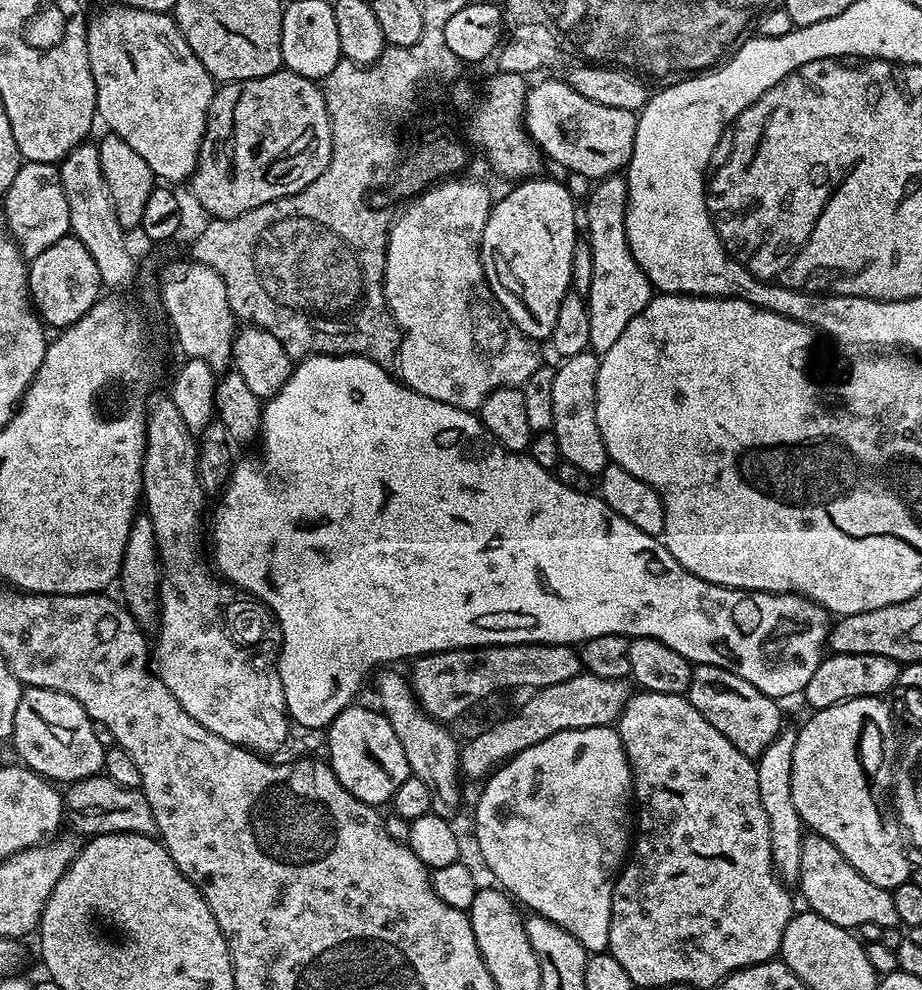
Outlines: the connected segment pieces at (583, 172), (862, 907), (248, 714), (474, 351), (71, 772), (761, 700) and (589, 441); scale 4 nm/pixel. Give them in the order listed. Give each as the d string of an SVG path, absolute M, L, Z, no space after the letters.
M567 79L544 80L533 83L524 100L525 128L533 143L540 148L541 153L554 162L560 162L573 177L585 176L589 182L603 180L606 176L615 176L621 170L627 169L628 159L634 150L634 134L638 123L637 113L630 110L614 110L614 106L602 106L598 102L590 102L578 90L574 90Z
M815 834L805 835L802 842L802 874L798 891L811 911L818 913L826 922L834 922L834 926L854 930L862 926L862 922L874 922L877 926L894 928L900 924L898 910L894 910L894 898L887 888L874 886L874 882L866 882L842 853L834 846L834 842L826 842L826 838Z
M171 406L156 408L153 412L151 409L144 437L142 504L154 522L156 546L162 565L158 612L160 633L156 640L154 636L150 667L168 687L170 694L178 698L182 710L186 710L194 722L206 726L206 730L257 754L283 749L290 739L290 717L278 671L280 626L268 605L249 592L233 588L215 575L208 576L208 568L200 557L200 515L204 512L206 493L196 469L197 437L186 426L186 422L182 422L182 414L178 414Z
M449 178L437 183L426 192L421 192L411 202L403 205L404 213L397 220L391 221L386 232L384 245L384 303L388 305L390 314L396 320L396 327L400 329L400 345L394 357L395 375L401 384L410 390L422 394L426 398L434 398L438 402L446 402L455 408L461 408L470 413L475 413L486 402L486 398L494 390L499 388L520 388L534 374L534 370L542 367L537 341L528 339L522 330L506 314L506 310L496 301L496 295L490 290L488 279L482 266L480 257L480 243L482 242L482 230L486 230L486 218L490 214L494 203L493 193L484 184L476 180L460 180L464 178Z
M25 687L20 694L18 710L14 713L14 730L10 737L10 744L16 747L19 763L29 768L31 772L37 772L46 780L53 782L71 782L73 780L85 780L88 776L95 776L104 767L104 753L106 749L102 742L94 734L92 719L70 698L70 694L62 694L58 690L46 690L45 688Z
M695 665L686 695L694 710L698 710L698 714L702 714L702 718L722 734L722 738L730 738L730 742L734 742L734 746L747 756L760 757L781 730L780 708L776 705L779 703L762 694L758 686L750 686L746 678L738 678L738 674L730 674L730 670L725 668Z
M589 350L565 356L559 363L560 368L557 367L554 371L554 422L550 431L558 438L563 463L578 466L578 470L599 474L610 462L596 417L596 383L600 356Z

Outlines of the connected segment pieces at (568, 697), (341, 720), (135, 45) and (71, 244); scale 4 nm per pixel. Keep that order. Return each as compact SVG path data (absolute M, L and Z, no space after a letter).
M586 671L574 678L566 678L566 682L535 689L529 695L532 697L513 716L490 725L473 740L463 741L459 749L459 771L465 777L468 775L472 782L480 782L504 761L512 760L522 750L530 750L530 746L550 738L550 734L615 725L632 695L634 688L627 679L598 678Z
M360 702L342 710L328 725L327 763L332 765L338 782L354 798L373 806L387 805L393 794L412 775L405 751L384 713L375 707L363 708Z
M112 2L112 5L109 8L104 8L100 13L97 14L96 17L89 19L87 21L88 26L88 57L90 58L90 74L94 74L94 86L96 87L96 115L98 117L99 123L102 125L105 124L107 131L111 133L113 136L117 136L118 138L122 138L122 142L127 142L127 144L139 154L146 161L146 166L150 166L150 170L152 171L153 177L162 179L164 182L172 182L168 180L184 180L187 181L189 177L191 177L192 172L196 169L196 159L198 158L198 154L200 153L200 144L204 141L204 131L206 130L206 126L208 125L208 107L212 105L212 99L216 97L216 90L218 87L217 81L213 80L211 74L206 70L206 66L202 66L202 62L198 62L198 58L194 54L194 50L190 50L190 46L186 42L186 38L182 38L182 34L180 33L180 27L176 25L175 19L167 12L151 12L150 10L134 10L133 8L123 8L120 3Z
M69 234L63 236L58 242L54 242L54 246L50 246L50 250L42 250L42 254L31 257L28 264L28 294L45 325L53 324L56 330L63 330L74 322L78 322L78 318L82 318L88 313L102 296L98 266L94 262L94 258L90 258L90 250L86 250L86 246L82 246L79 238Z

